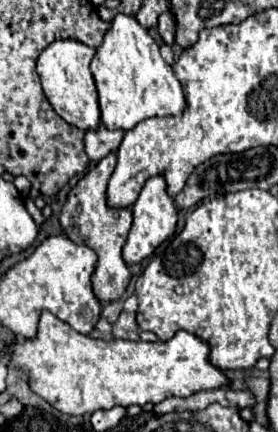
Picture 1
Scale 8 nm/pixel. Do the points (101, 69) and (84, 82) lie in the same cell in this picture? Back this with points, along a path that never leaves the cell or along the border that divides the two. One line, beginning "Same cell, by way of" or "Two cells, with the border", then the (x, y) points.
Two cells, with the border (97, 50), (90, 63), (90, 71), (94, 76), (98, 92), (101, 124)

